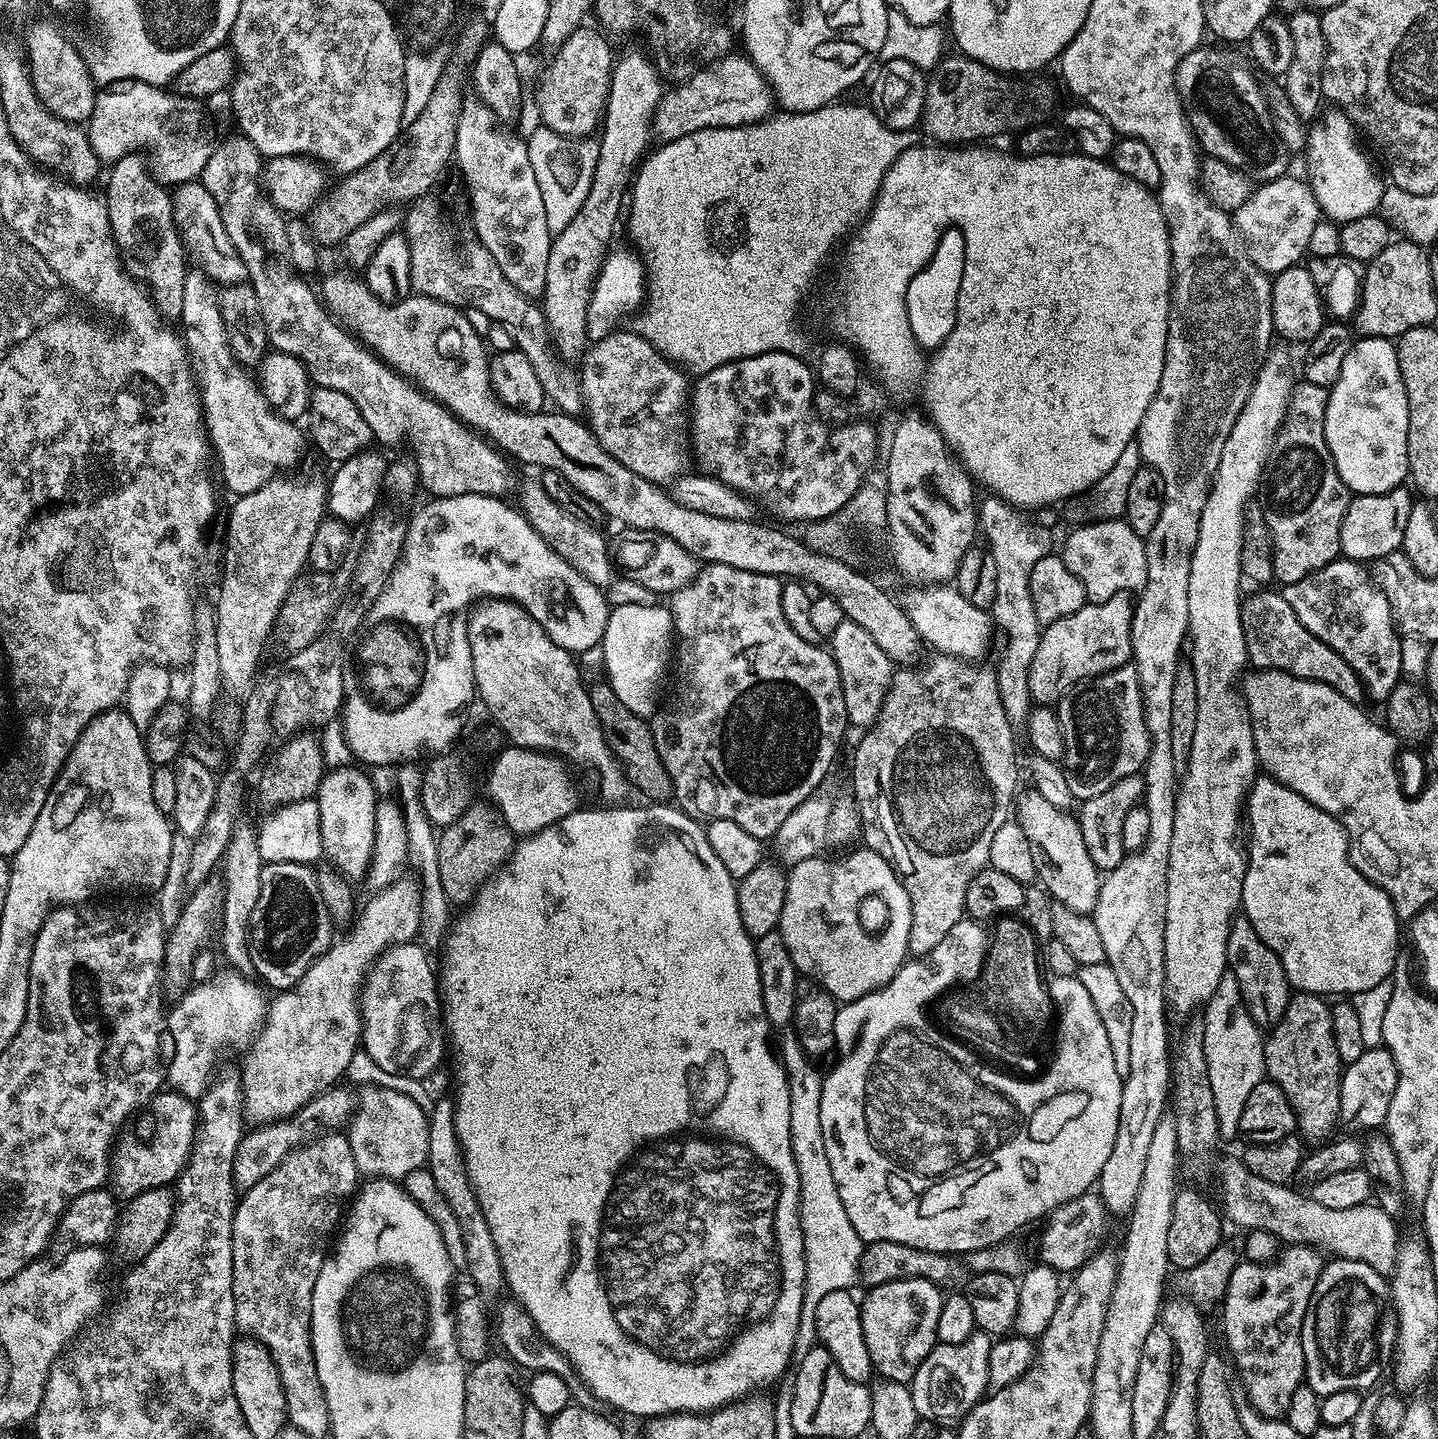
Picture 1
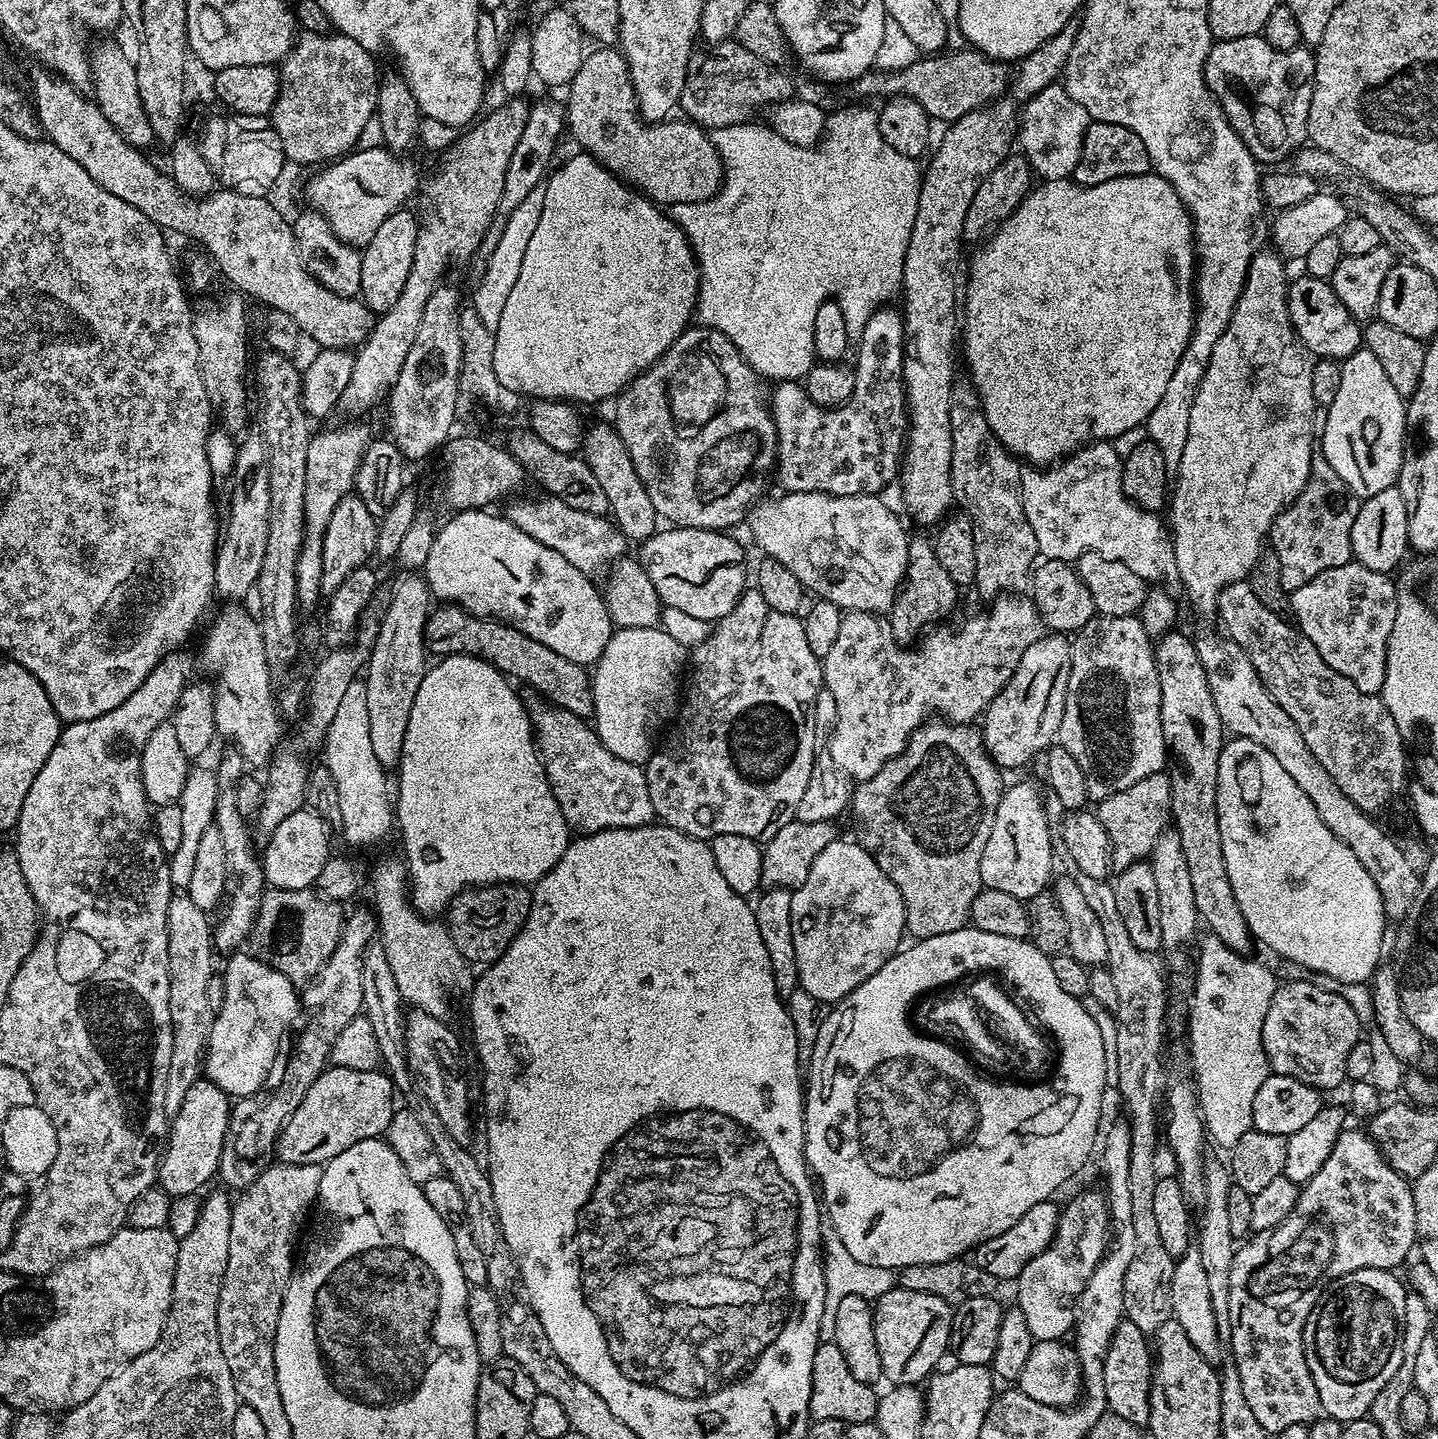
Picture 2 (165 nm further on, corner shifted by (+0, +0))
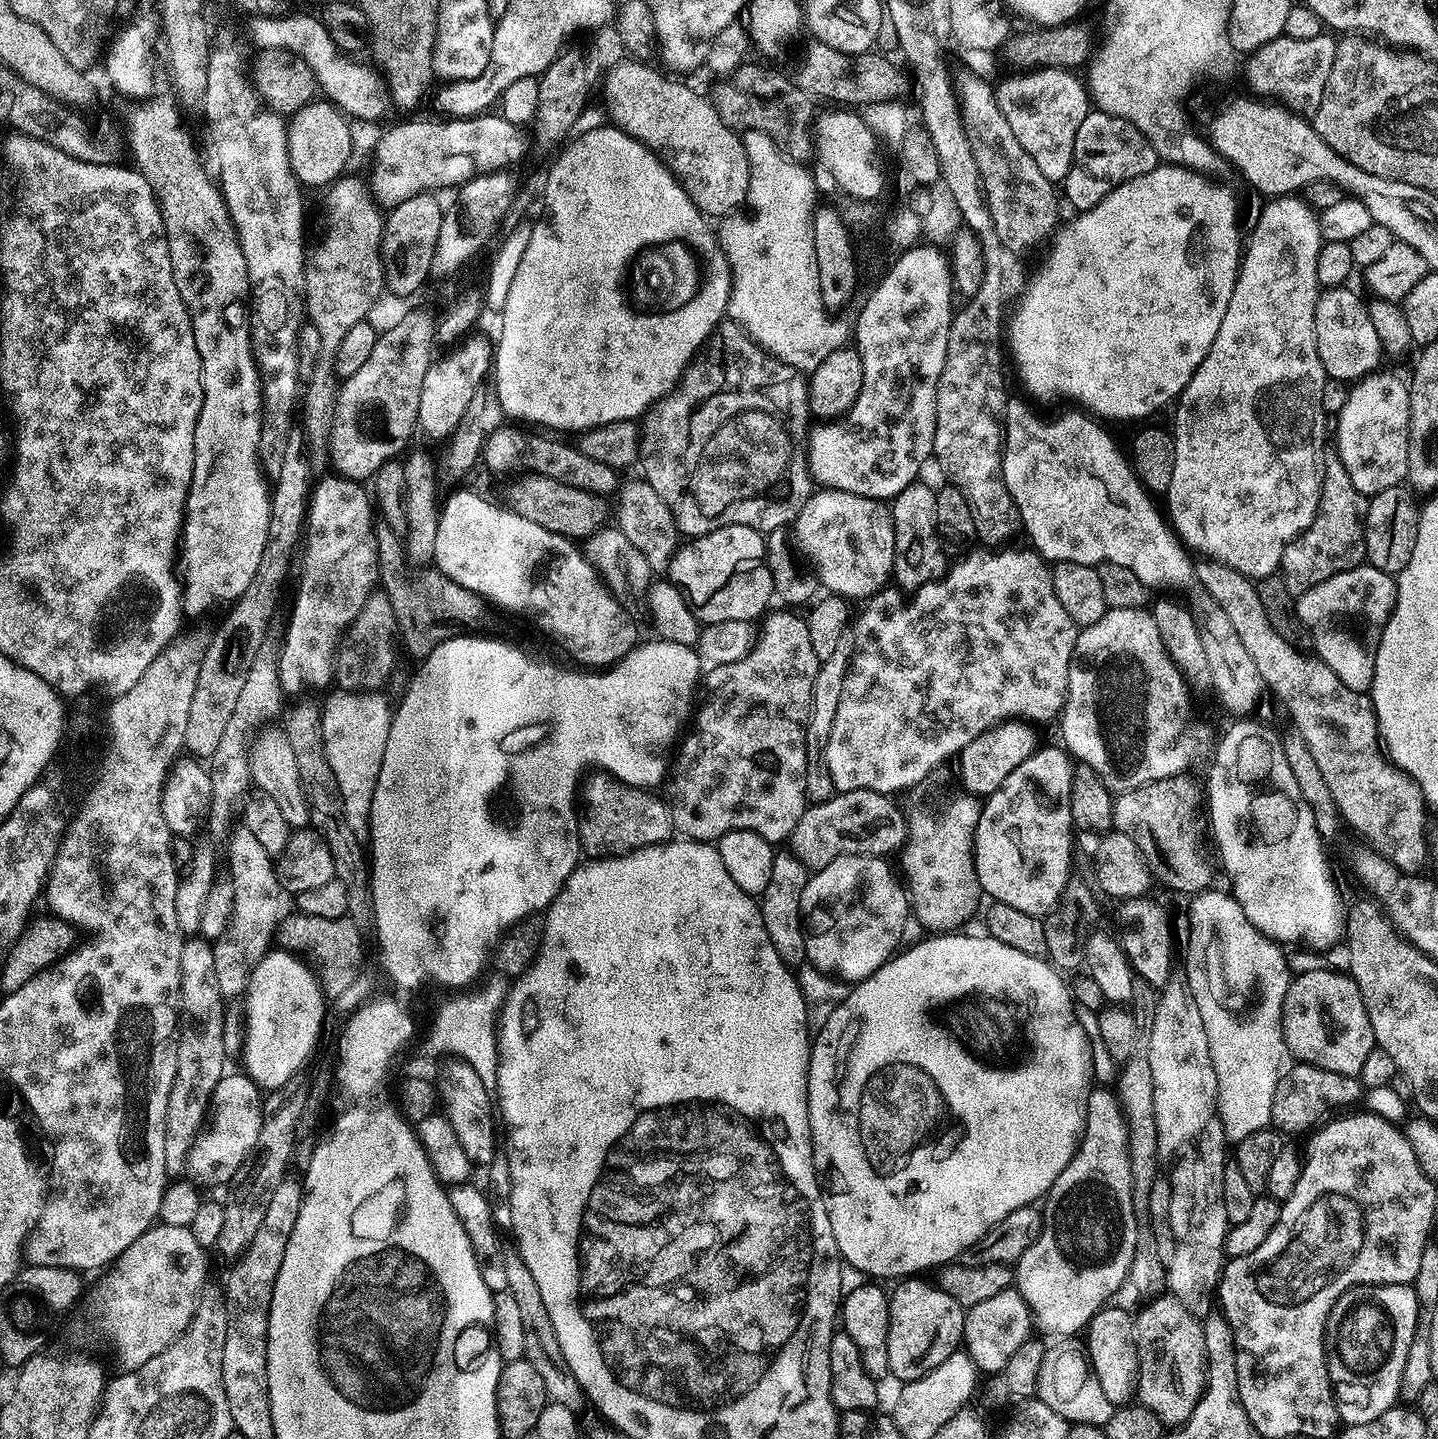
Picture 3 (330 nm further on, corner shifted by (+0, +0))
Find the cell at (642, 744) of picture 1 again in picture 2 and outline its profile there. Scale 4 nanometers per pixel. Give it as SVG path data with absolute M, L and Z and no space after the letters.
M440 606L440 609L433 611L431 615L427 617L426 625L426 640L429 645L432 644L436 648L448 648L449 653L460 654L479 654L483 659L493 663L497 668L501 670L507 670L509 673L520 671L530 683L536 688L545 688L548 692L556 692L556 696L561 705L570 709L578 716L587 717L590 709L593 707L592 703L592 676L590 675L583 663L567 660L562 658L559 652L554 651L549 645L538 642L536 637L527 636L522 634L520 629L514 627L512 624L503 624L501 620L493 620L491 618L485 618L480 614L473 614L471 612L464 611L460 606L447 606L448 608L442 608L446 606Z

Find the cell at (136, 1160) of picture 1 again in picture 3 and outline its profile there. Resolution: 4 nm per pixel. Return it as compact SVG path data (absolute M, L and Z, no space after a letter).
M225 1074L214 1090L212 1104L214 1111L206 1127L196 1137L188 1156L187 1171L193 1172L191 1175L201 1185L224 1184L227 1180L235 1181L241 1175L240 1167L247 1162L248 1155L252 1151L253 1153L257 1151L266 1117L262 1107L261 1089L247 1074L240 1074L240 1076Z

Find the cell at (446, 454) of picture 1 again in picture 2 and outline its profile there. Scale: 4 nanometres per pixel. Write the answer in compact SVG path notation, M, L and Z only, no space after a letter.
M553 496L543 499L520 500L510 505L506 511L507 520L520 532L530 534L530 538L550 546L550 550L558 550L568 564L573 564L589 578L603 577L609 565L625 555L626 537L608 516L582 514L582 510L574 510L574 506L566 506L566 502Z

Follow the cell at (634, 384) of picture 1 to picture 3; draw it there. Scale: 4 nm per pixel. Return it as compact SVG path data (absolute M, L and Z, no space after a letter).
M725 318L720 321L716 331L708 337L708 343L704 345L696 359L684 369L676 387L644 413L642 423L639 425L640 459L638 464L639 467L644 467L643 479L647 480L650 486L654 486L654 490L658 490L658 498L662 498L662 502L666 502L666 506L670 506L670 514L674 514L677 529L685 537L705 536L722 526L750 526L762 534L767 534L775 528L791 525L814 493L812 472L808 468L808 438L810 435L808 420L810 421L810 413L808 411L808 382L805 373L799 372L794 366L765 352L745 332L744 327L731 318Z

